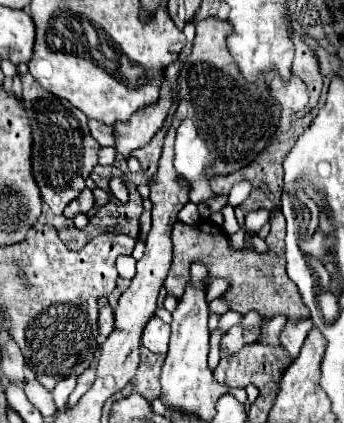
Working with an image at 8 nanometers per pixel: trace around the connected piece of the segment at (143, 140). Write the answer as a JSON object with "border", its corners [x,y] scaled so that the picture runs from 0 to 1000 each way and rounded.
{"border":[[[474,189],[468,203],[468,227],[456,236],[456,246],[416,255],[410,265],[387,270],[375,288],[340,288],[328,303],[328,322],[334,322],[334,355],[340,369],[375,378],[381,359],[433,340],[439,326],[456,317],[456,307],[474,298],[485,265],[497,255],[503,236],[497,236],[497,203],[485,189]]]}

